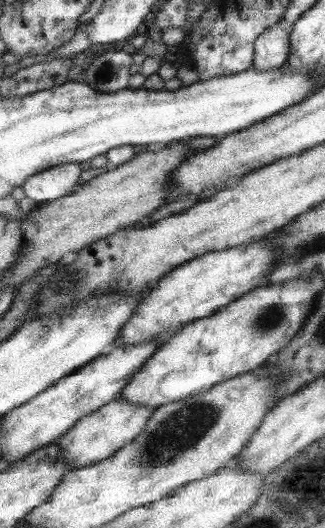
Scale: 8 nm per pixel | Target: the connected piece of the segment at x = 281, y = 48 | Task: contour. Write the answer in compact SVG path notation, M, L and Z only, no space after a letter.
M278 23L273 24L264 34L260 35L255 42L255 58L253 60L253 66L258 71L270 71L273 68L282 67L287 64L288 55L291 51L291 30L292 25L288 31L284 30Z

